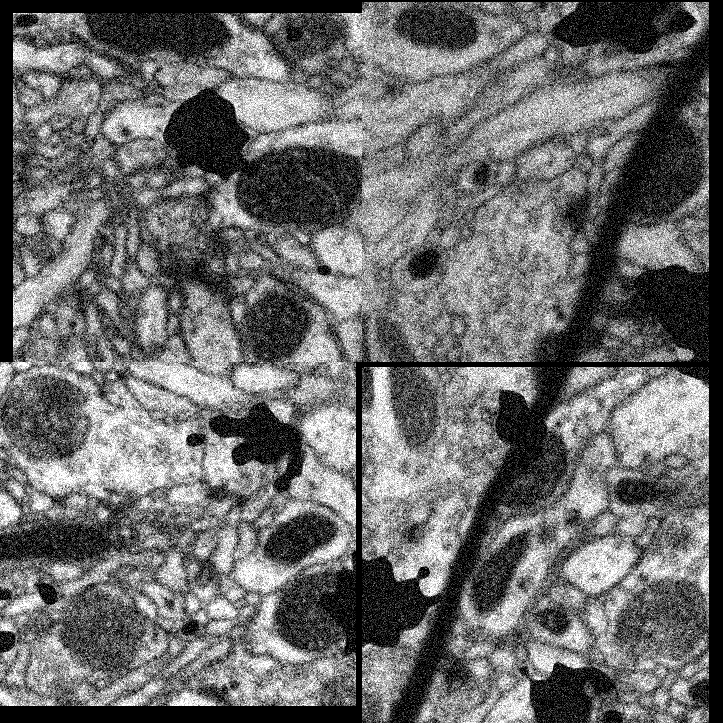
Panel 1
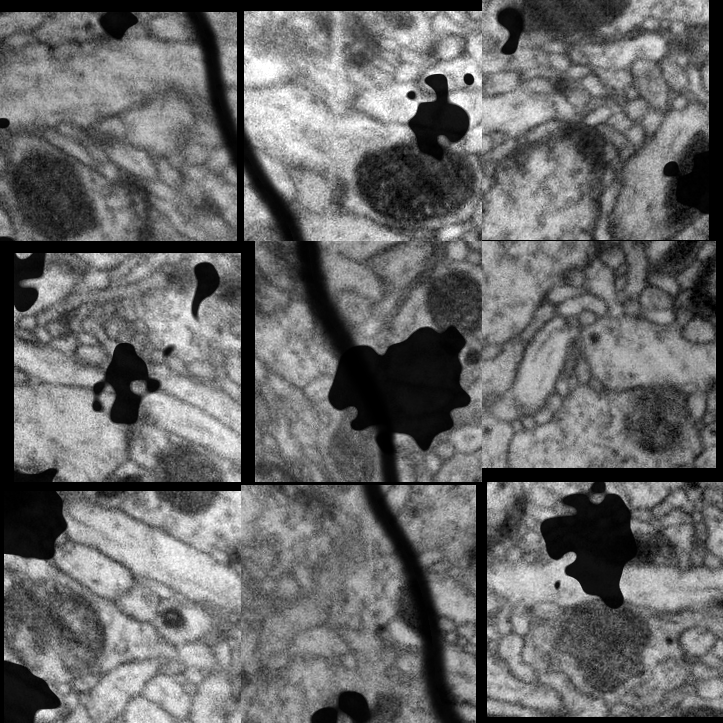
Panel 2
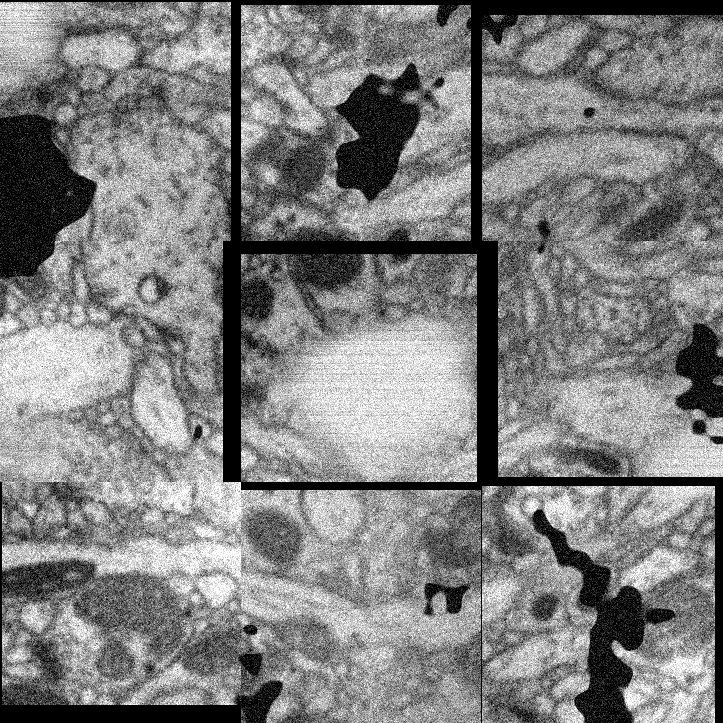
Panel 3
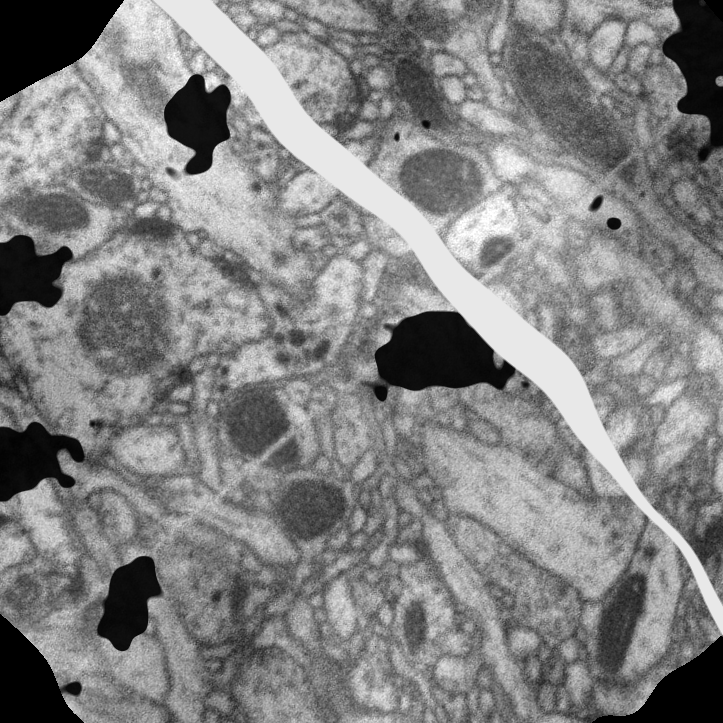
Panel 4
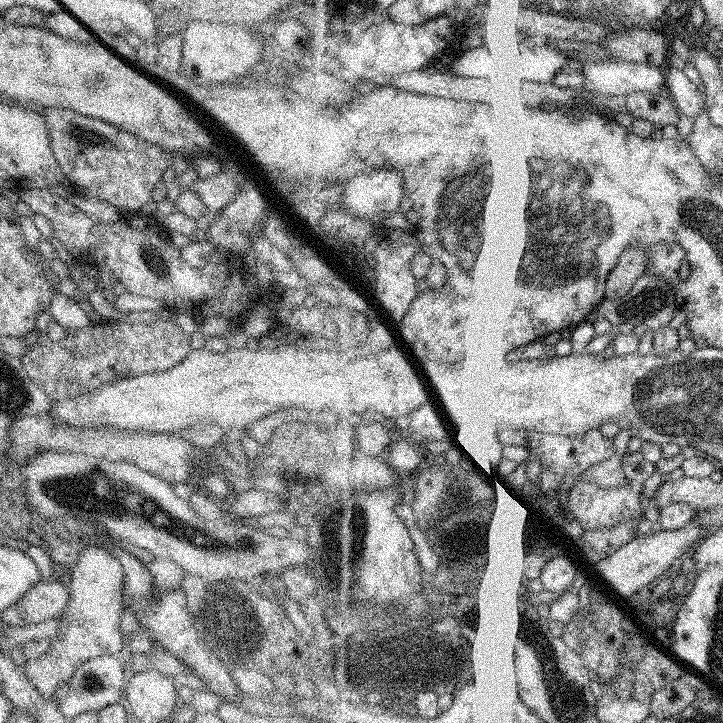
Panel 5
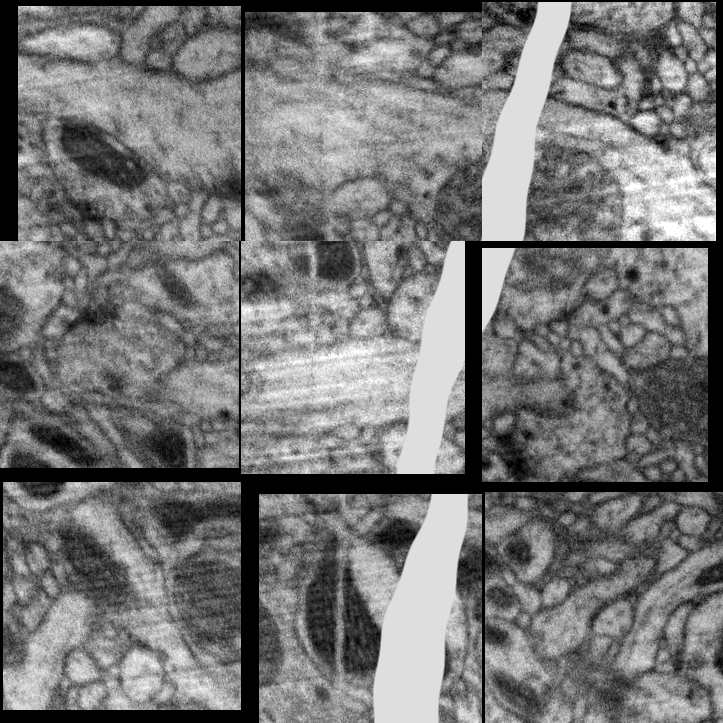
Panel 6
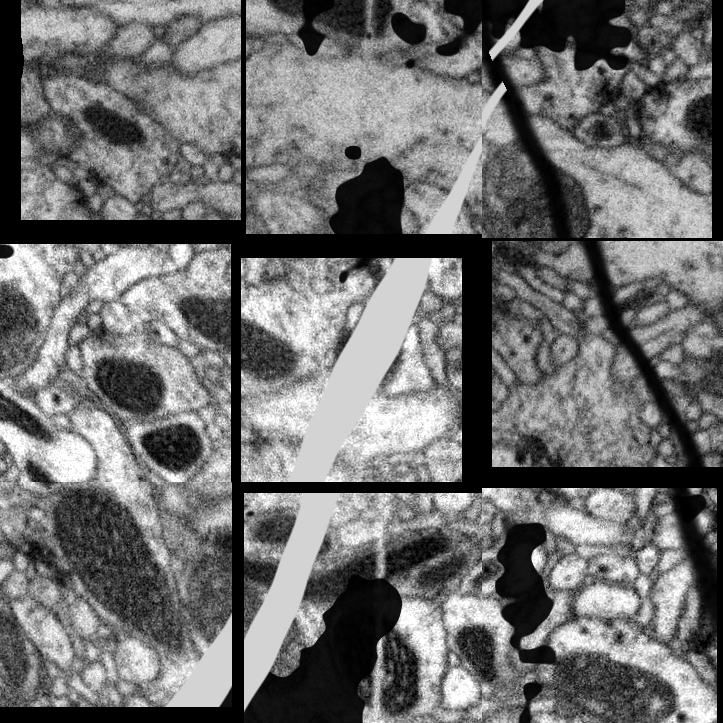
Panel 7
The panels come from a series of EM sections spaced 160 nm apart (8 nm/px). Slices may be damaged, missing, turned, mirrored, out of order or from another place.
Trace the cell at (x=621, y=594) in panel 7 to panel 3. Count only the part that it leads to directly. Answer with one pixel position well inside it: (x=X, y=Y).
(x=34, y=615)

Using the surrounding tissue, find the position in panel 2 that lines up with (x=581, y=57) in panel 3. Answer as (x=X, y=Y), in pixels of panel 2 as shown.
(x=158, y=46)

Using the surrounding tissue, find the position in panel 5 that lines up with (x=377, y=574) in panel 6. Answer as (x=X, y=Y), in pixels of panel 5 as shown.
(x=384, y=552)

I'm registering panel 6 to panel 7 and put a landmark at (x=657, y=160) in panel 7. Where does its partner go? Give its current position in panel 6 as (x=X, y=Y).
(x=683, y=155)

